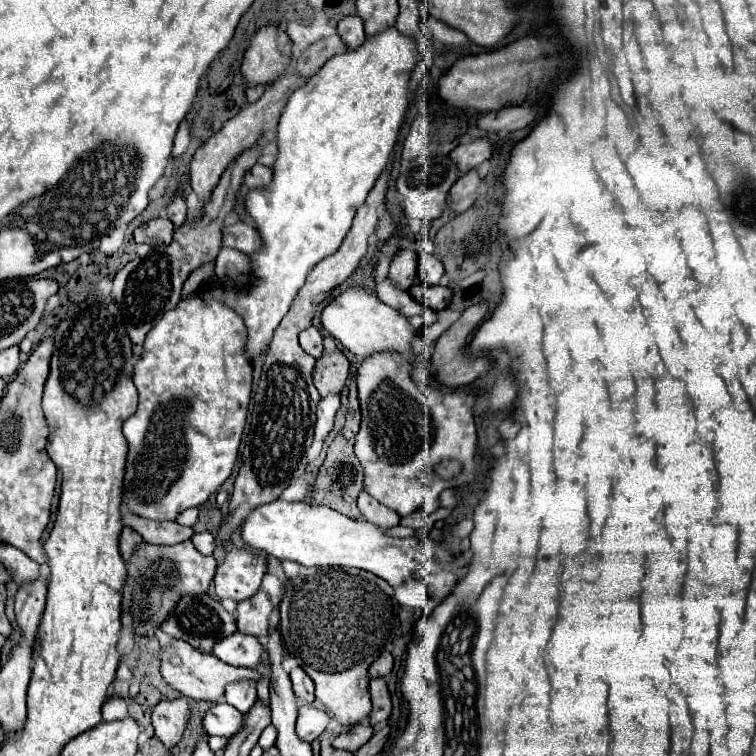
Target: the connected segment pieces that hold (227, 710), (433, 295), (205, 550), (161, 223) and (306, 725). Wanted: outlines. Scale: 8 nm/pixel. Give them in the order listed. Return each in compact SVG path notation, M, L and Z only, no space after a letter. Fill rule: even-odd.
M217 703L207 711L203 719L203 727L209 735L231 739L243 729L243 721L245 721L245 715L239 713L235 707L229 707L227 703Z
M415 285L415 287L409 289L409 293L415 295L425 307L429 307L429 309L433 309L433 311L443 311L443 309L451 303L451 299L453 299L453 289L451 289L451 287L427 285L427 287L421 287L421 289L423 289L421 295L417 295L417 289L419 289L419 287Z
M205 531L205 533L195 533L195 535L191 537L191 541L193 541L195 549L197 549L199 553L203 553L203 555L211 555L213 549L215 549L215 537L213 537L213 533L209 533L209 531Z
M151 219L149 223L135 229L135 241L149 245L157 245L157 243L169 245L173 237L173 229L175 225L169 219Z
M311 705L299 707L299 717L297 717L297 735L303 741L315 741L327 727L329 717L325 711L319 711Z

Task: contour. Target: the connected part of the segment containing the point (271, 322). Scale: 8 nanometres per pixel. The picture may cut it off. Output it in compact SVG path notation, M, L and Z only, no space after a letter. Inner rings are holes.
M387 27L385 31L367 37L359 49L331 57L305 87L293 91L289 97L277 127L279 157L273 167L273 183L261 191L249 191L245 199L247 211L255 219L259 235L265 243L263 251L251 255L255 279L251 287L243 291L223 289L219 285L209 289L211 295L221 295L243 317L249 331L247 355L251 361L267 351L277 325L289 311L293 297L305 283L305 277L313 265L333 255L333 251L337 251L343 243L357 209L365 203L395 149L399 129L411 105L411 77L415 67L421 61L431 67L433 59L439 55L441 49L431 45L429 37L403 35L397 27Z

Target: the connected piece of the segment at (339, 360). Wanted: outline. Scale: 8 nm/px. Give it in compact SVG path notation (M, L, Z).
M335 349L331 355L317 359L317 373L313 371L313 385L321 393L321 397L341 391L349 375L349 361L343 351Z

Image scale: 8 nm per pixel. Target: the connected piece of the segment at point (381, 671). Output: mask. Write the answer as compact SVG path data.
M385 651L385 653L381 653L379 659L369 667L369 675L371 675L371 677L385 677L385 675L391 673L391 669L393 669L393 655L391 655L389 651Z

